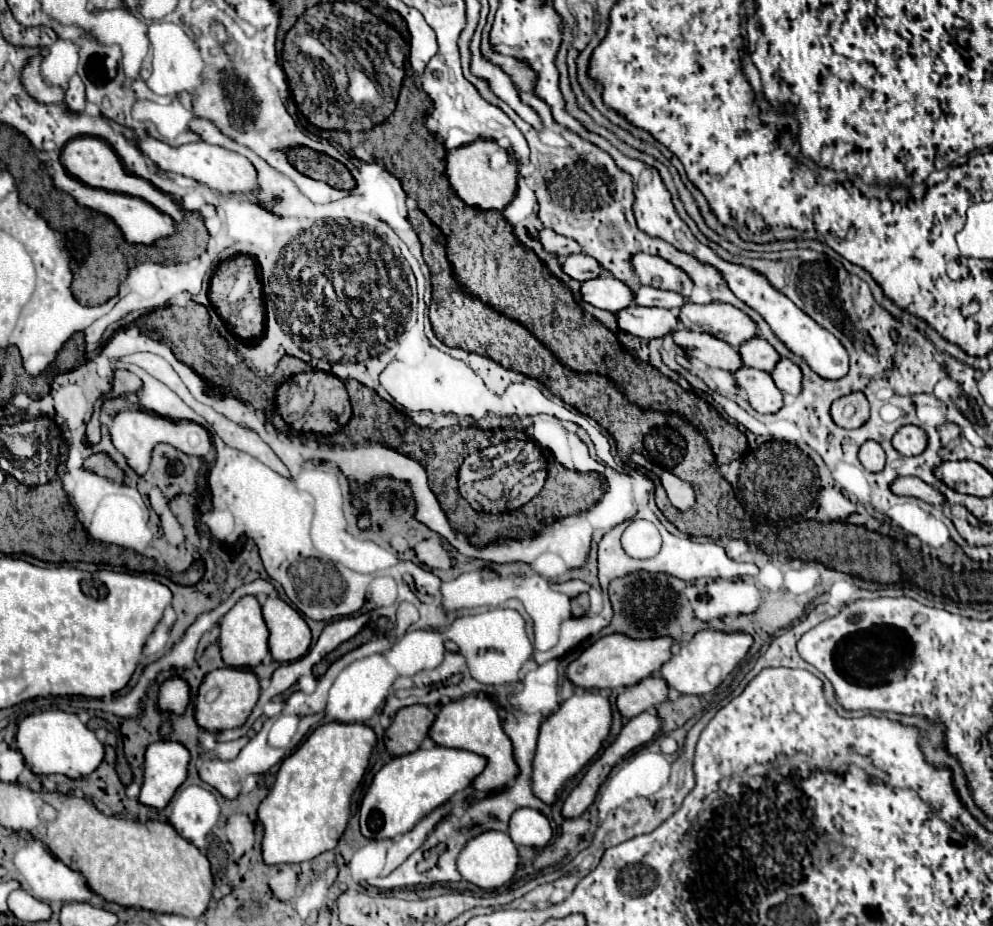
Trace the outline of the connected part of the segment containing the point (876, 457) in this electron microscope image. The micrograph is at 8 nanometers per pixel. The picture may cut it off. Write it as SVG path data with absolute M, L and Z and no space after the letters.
M865 441L859 447L857 457L867 471L881 471L885 467L885 453L883 453L881 445L877 445L875 441Z

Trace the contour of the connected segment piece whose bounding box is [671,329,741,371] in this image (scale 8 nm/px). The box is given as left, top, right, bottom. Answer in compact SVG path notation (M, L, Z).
M687 329L671 331L671 339L691 357L703 361L707 367L733 371L741 367L741 357L737 357L737 349L725 345L725 341L717 341L717 337L709 337L707 333L693 333Z

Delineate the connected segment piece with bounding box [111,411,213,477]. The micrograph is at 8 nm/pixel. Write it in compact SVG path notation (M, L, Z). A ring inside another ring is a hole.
M123 411L123 413L117 413L113 417L111 441L113 441L115 449L125 455L127 465L139 477L143 477L147 473L149 461L151 461L151 451L157 443L175 445L179 451L183 451L187 455L195 455L195 457L205 457L213 447L211 433L205 427L201 427L197 423L191 423L191 421L171 421L171 419L165 419L165 417L149 413L149 411Z

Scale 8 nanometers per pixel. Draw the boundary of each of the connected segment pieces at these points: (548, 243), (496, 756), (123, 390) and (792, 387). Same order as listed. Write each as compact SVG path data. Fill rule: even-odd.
M541 229L539 231L539 243L547 253L553 253L557 257L567 257L573 253L581 253L581 247L575 241L569 241L567 237L561 237L553 233L551 229Z
M463 697L457 701L451 701L441 707L437 713L431 729L429 739L435 745L441 747L453 747L453 749L465 749L471 753L477 753L487 759L487 765L481 775L473 779L473 789L479 793L489 793L493 789L505 787L517 773L517 765L513 761L513 747L509 737L501 729L501 719L497 715L497 705L493 699L481 699L481 697Z
M115 371L115 379L113 379L113 391L109 393L109 397L121 397L121 395L133 395L139 393L143 389L143 381L129 373L129 371Z
M781 359L769 375L775 381L779 391L791 393L791 395L797 395L801 391L801 371L789 359Z

